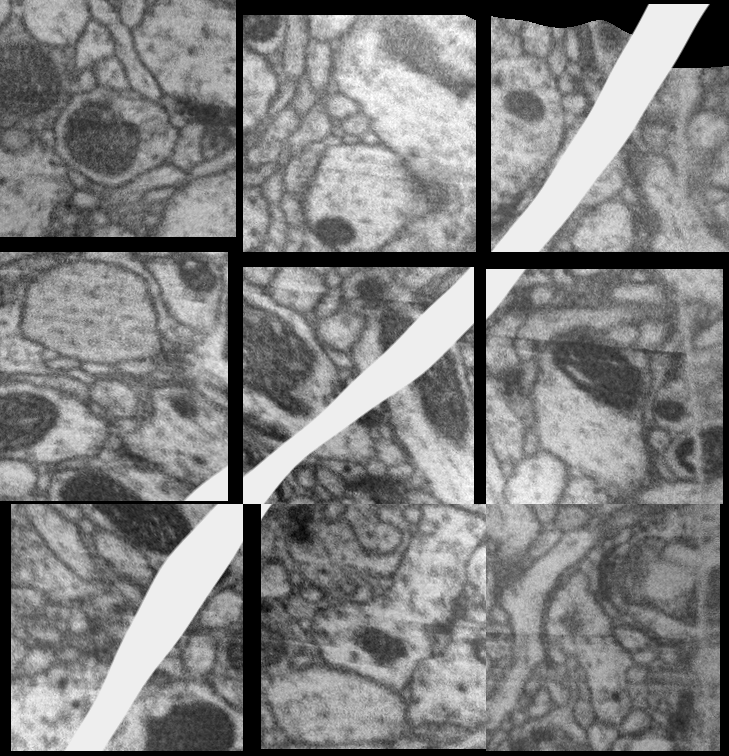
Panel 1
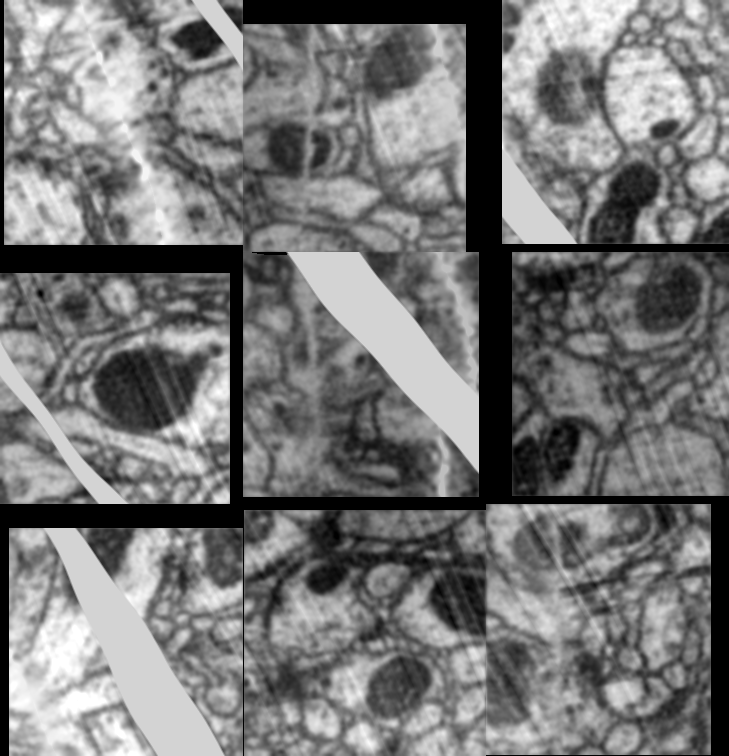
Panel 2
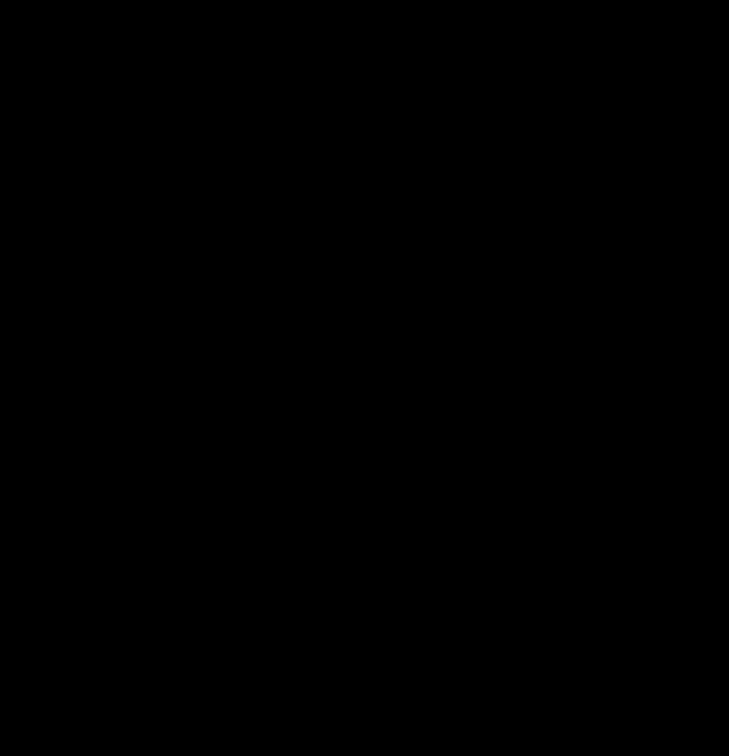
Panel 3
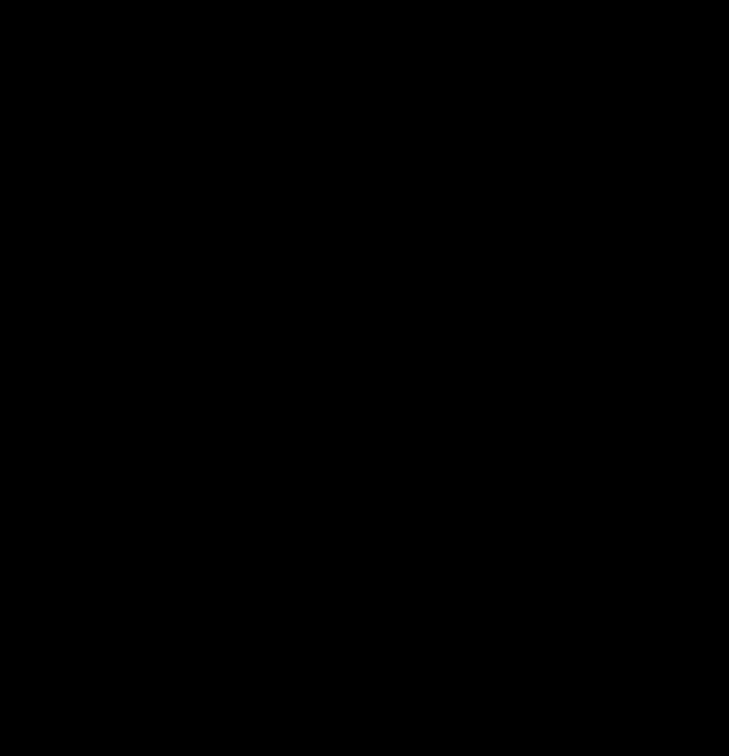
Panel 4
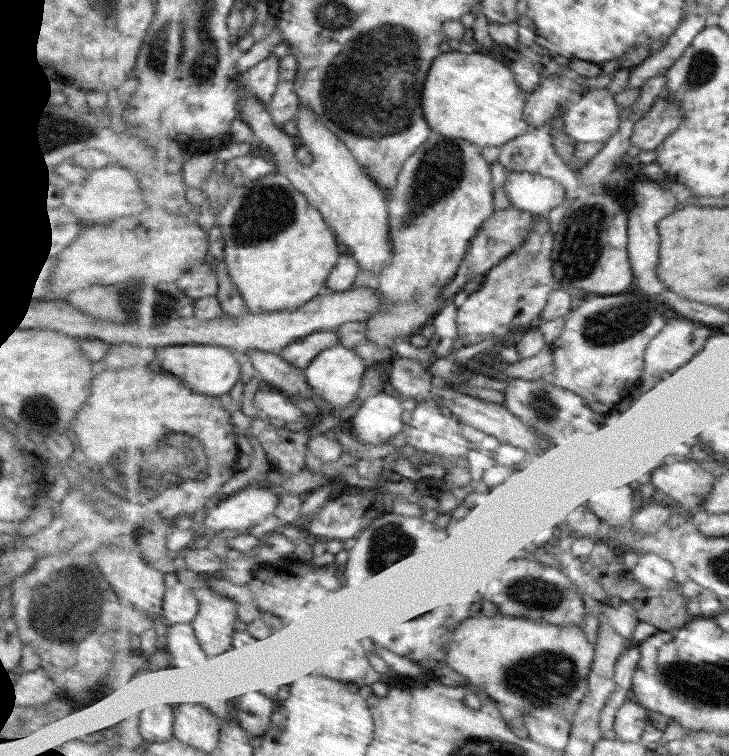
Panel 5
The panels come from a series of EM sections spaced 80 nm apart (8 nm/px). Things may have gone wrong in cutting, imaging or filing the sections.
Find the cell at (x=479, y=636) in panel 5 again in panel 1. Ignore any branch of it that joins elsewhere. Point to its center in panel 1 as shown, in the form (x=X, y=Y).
(x=320, y=704)

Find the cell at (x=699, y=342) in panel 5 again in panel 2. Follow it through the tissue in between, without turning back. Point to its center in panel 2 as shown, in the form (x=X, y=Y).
(x=390, y=578)

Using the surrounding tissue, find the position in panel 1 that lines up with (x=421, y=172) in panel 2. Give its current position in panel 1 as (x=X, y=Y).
(x=582, y=481)

